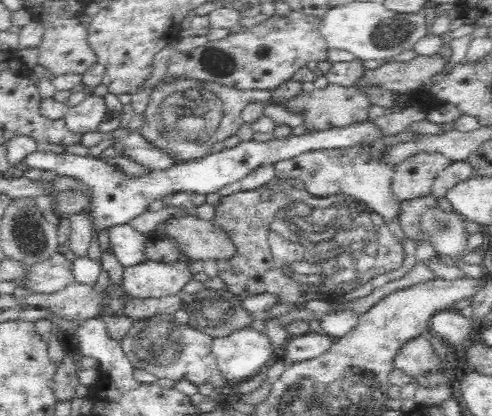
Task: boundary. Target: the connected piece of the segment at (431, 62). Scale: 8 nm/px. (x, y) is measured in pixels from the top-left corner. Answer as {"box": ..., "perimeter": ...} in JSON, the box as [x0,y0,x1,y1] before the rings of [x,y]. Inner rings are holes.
{"box":[358,55,447,94],"perimeter":[[[417,55],[408,61],[390,61],[375,69],[365,69],[358,86],[381,86],[394,93],[404,94],[420,88],[424,82],[441,72],[447,64],[440,55]]]}

